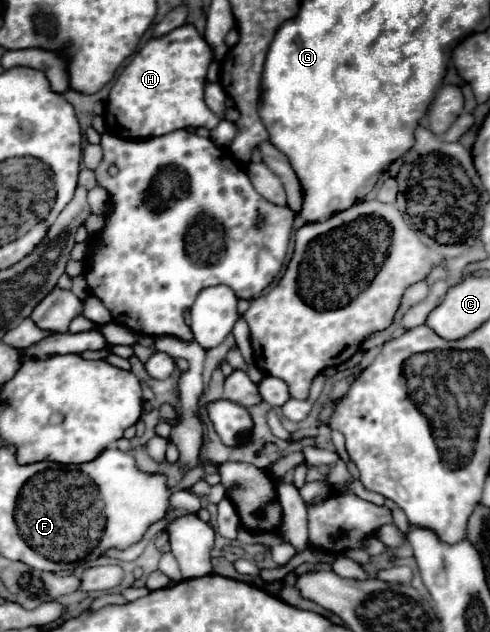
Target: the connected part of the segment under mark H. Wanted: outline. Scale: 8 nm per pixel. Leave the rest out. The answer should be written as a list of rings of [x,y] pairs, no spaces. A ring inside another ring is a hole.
[[[192,25],[150,39],[114,83],[104,111],[106,131],[126,139],[148,139],[186,127],[214,129],[220,117],[204,103],[206,71],[212,61],[210,45]]]

